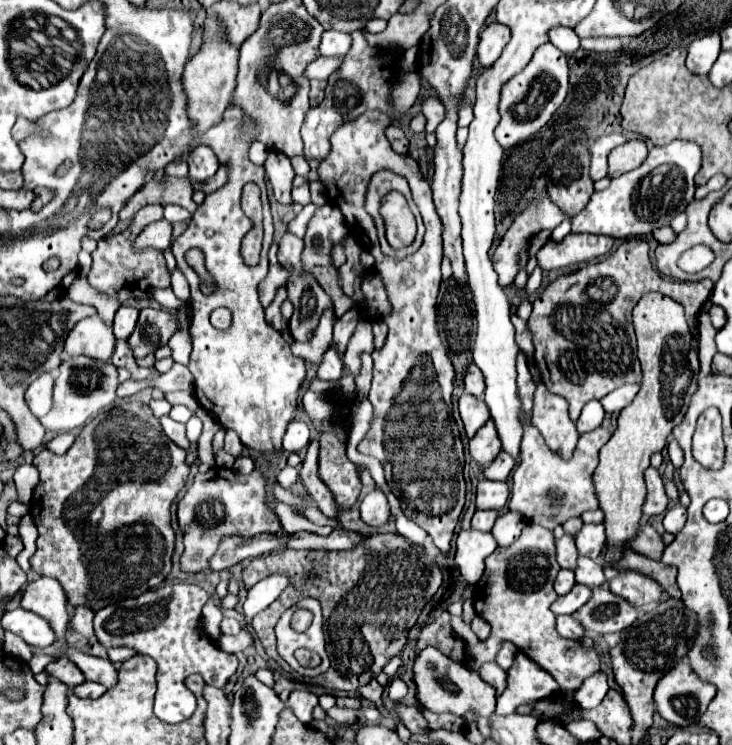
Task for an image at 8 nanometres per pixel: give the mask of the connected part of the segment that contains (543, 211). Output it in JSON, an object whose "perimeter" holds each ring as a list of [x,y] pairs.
{"perimeter":[[[542,188],[538,192],[538,198],[532,200],[532,204],[514,218],[512,226],[508,228],[492,256],[502,286],[514,282],[514,276],[518,274],[520,252],[524,252],[530,236],[538,234],[548,226],[558,226],[562,220],[564,220],[562,210],[556,204],[552,204],[548,192],[544,192]]]}

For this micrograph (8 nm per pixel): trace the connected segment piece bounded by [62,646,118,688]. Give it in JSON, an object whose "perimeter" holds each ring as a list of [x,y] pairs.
{"perimeter":[[[64,646],[62,648],[62,656],[70,658],[86,676],[86,680],[92,680],[92,682],[98,682],[106,688],[112,688],[116,684],[116,668],[110,664],[110,660],[104,660],[104,658],[96,658],[96,656],[90,656],[86,652],[80,652],[72,646]]]}

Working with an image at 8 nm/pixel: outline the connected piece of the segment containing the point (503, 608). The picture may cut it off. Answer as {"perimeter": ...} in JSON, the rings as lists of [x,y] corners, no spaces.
{"perimeter":[[[536,524],[524,526],[520,538],[514,544],[510,544],[506,548],[496,548],[486,558],[486,570],[484,570],[480,582],[476,584],[472,600],[474,600],[474,608],[476,608],[478,616],[482,616],[492,626],[492,634],[488,636],[488,640],[478,642],[474,648],[468,648],[468,652],[466,652],[468,668],[478,672],[486,662],[496,660],[496,654],[500,652],[504,642],[512,642],[530,660],[534,660],[538,666],[542,666],[546,672],[550,672],[556,678],[556,682],[560,684],[562,690],[578,688],[588,676],[592,676],[594,672],[600,670],[600,658],[598,658],[596,650],[584,648],[578,640],[564,640],[556,632],[556,622],[554,622],[556,616],[550,610],[550,606],[558,598],[558,594],[554,592],[554,578],[556,578],[558,570],[560,570],[560,566],[556,562],[554,536],[552,536],[552,532],[548,528],[542,528],[542,526],[536,526]]]}

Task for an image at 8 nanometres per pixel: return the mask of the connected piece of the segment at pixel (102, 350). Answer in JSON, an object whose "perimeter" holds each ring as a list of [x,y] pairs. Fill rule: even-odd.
{"perimeter":[[[94,314],[94,316],[80,320],[72,328],[72,332],[66,338],[62,358],[86,354],[90,358],[108,362],[114,352],[114,342],[116,342],[116,338],[114,338],[112,328],[108,324],[104,324],[98,314]]]}

